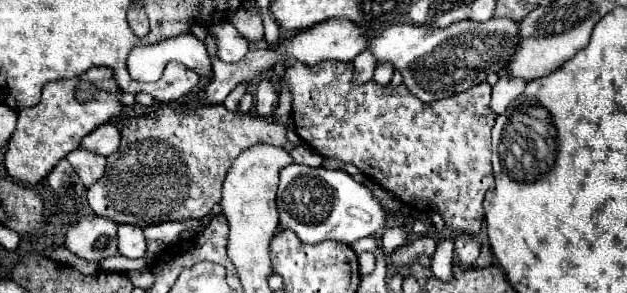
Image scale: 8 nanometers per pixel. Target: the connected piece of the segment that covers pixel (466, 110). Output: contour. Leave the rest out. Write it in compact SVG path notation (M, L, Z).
M335 60L315 64L315 68L295 62L285 70L283 80L293 94L295 132L303 142L315 148L317 154L353 164L367 178L387 188L411 208L427 214L439 212L445 226L453 232L463 232L469 236L479 234L483 224L481 204L485 194L495 186L491 170L491 128L495 124L495 114L489 108L491 86L487 82L481 82L459 96L451 96L435 104L423 104L407 88L403 88L403 84L397 88L381 88L375 82L353 86L351 64Z

